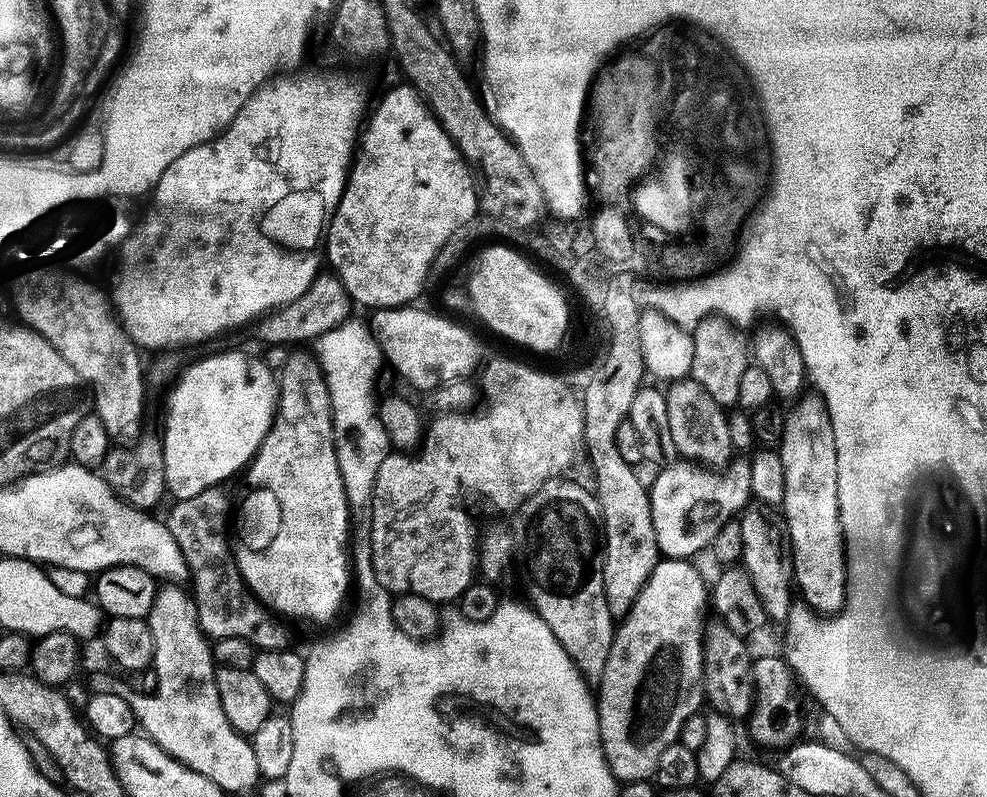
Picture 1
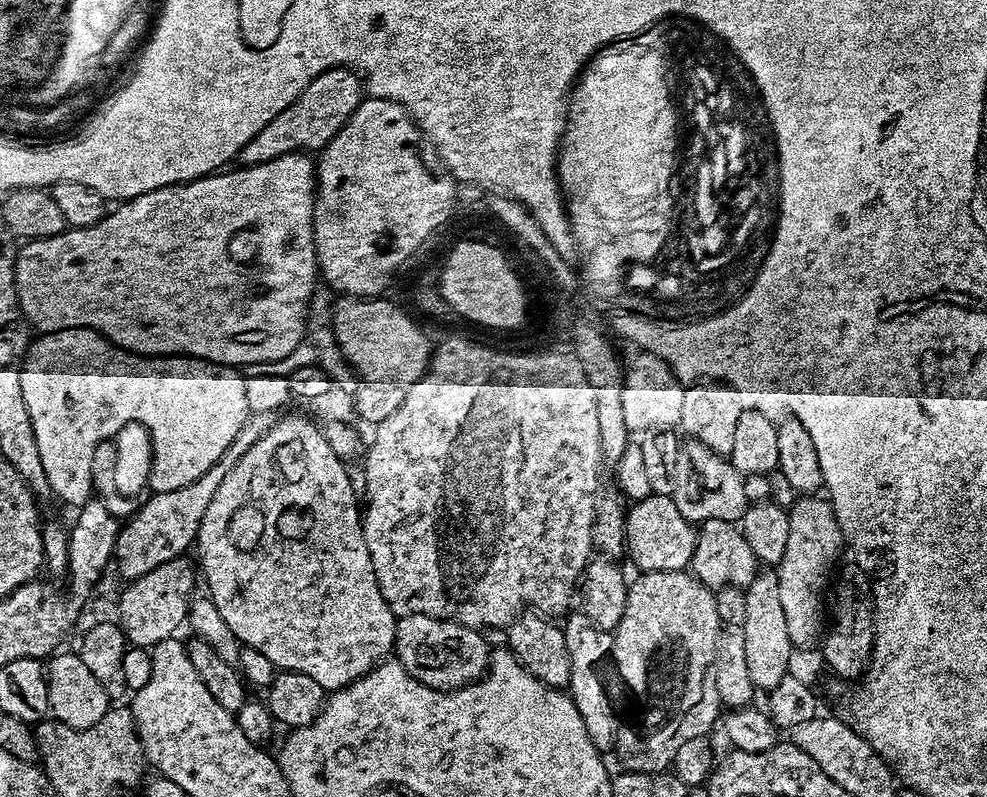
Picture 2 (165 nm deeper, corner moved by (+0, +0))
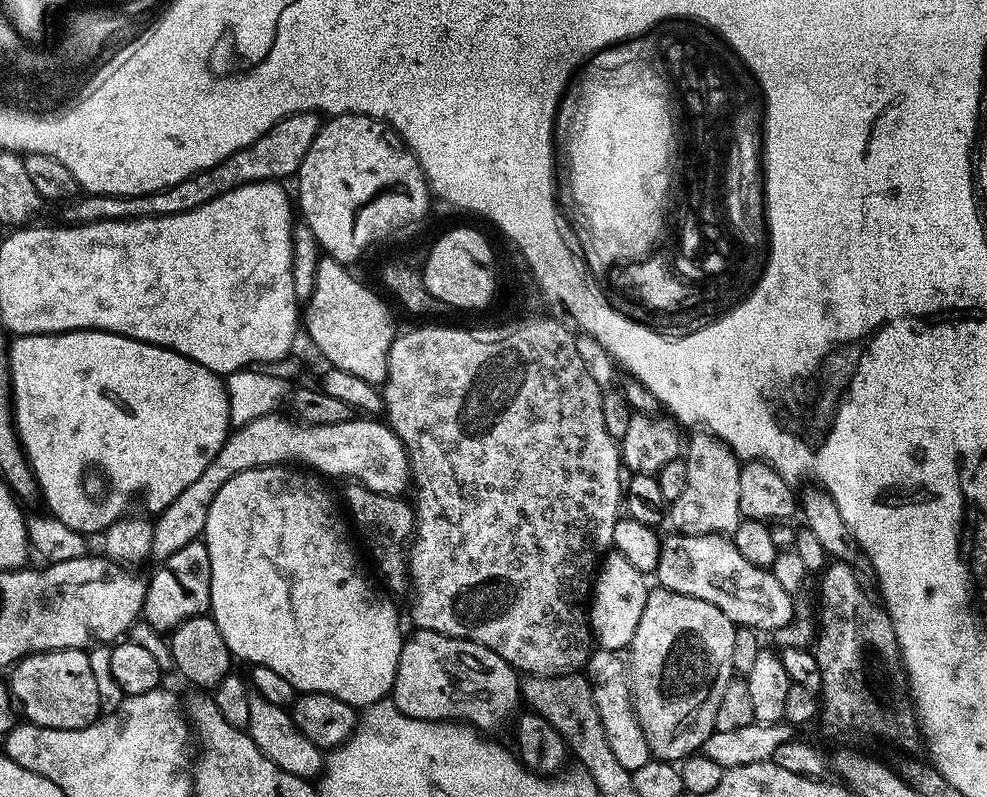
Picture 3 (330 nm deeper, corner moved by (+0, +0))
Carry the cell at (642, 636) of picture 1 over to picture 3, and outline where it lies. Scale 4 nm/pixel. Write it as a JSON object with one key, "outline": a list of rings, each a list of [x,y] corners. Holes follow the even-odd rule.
{"outline":[[[662,587],[649,591],[646,610],[642,610],[626,659],[636,721],[642,726],[642,734],[646,734],[646,742],[655,759],[683,762],[703,749],[706,738],[715,729],[722,694],[726,694],[726,686],[734,678],[732,663],[736,629],[737,625],[726,618],[718,606],[710,606],[710,602],[667,592]]]}

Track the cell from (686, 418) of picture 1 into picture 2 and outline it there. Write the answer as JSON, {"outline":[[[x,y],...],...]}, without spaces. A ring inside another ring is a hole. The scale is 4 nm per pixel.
{"outline":[[[691,438],[679,445],[680,469],[676,471],[676,485],[671,496],[682,518],[693,526],[699,526],[705,520],[739,521],[750,505],[748,492],[744,489],[745,477],[732,464],[727,455],[710,450],[702,442]]]}

